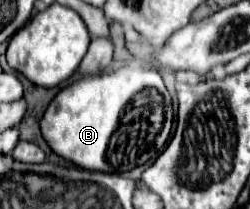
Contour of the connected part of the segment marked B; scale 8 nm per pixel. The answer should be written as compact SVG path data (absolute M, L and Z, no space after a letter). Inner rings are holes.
M121 67L109 73L83 77L63 87L53 97L41 119L41 133L57 155L79 167L105 173L125 173L143 165L149 157L155 159L163 151L171 133L171 123L171 95L161 75L143 67ZM165 121L167 137L161 137L159 133L165 129Z

